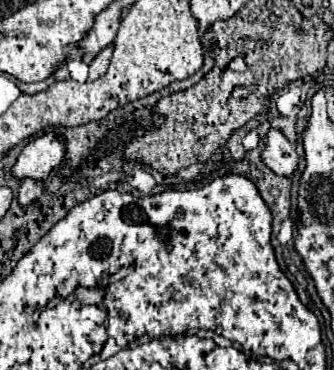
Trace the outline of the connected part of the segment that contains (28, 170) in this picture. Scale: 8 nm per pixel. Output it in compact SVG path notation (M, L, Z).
M55 131L39 135L27 143L27 147L17 157L13 165L13 175L17 179L47 179L47 175L63 161L65 145Z

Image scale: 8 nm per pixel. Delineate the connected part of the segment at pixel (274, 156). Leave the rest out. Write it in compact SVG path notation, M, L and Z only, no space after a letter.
M269 129L261 159L271 169L297 169L299 163L295 147L279 129Z

